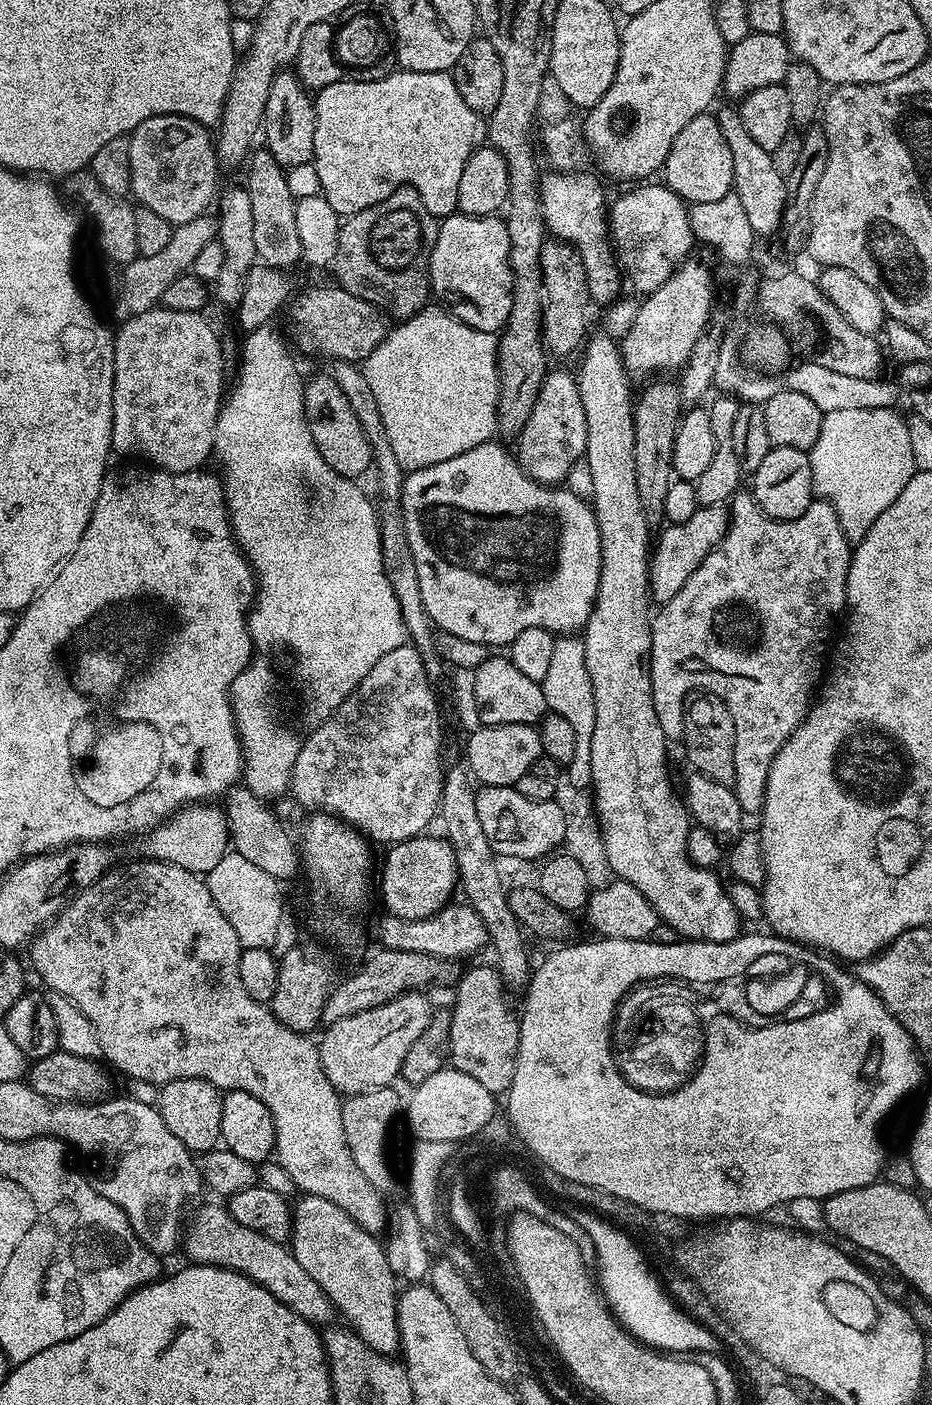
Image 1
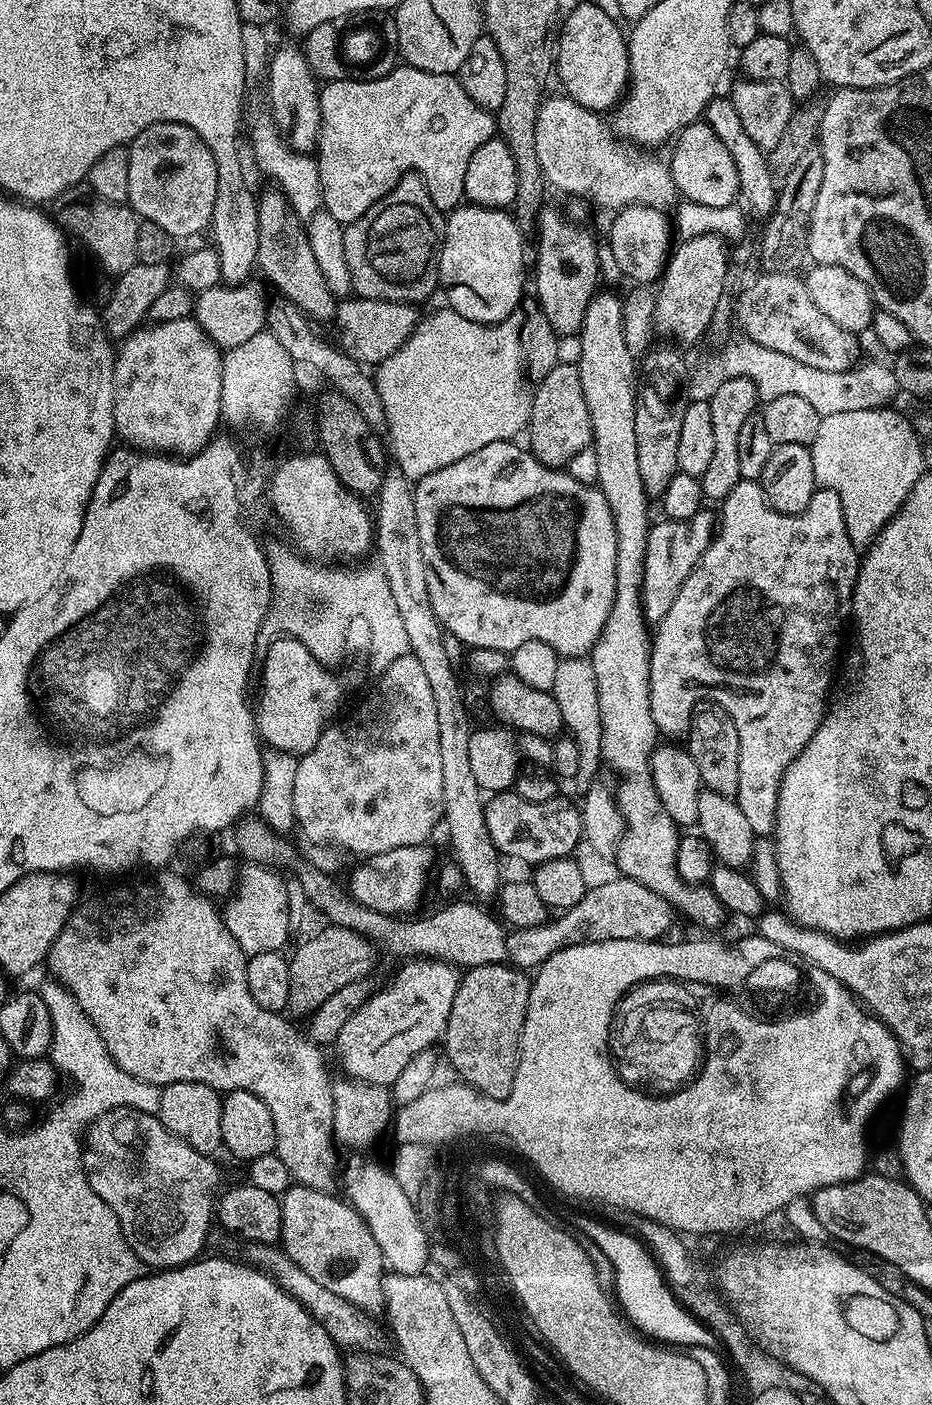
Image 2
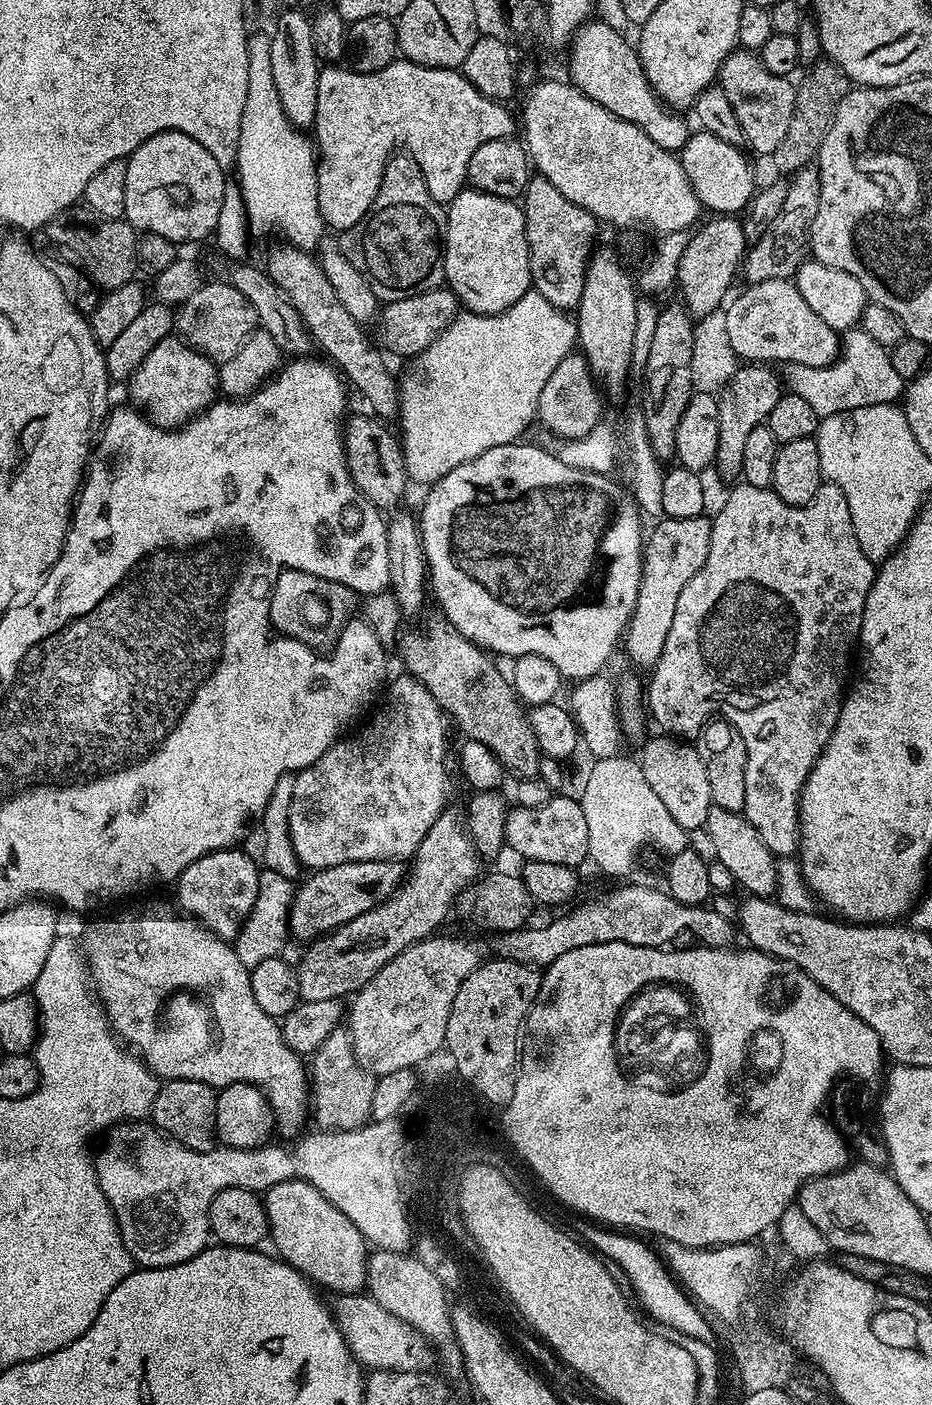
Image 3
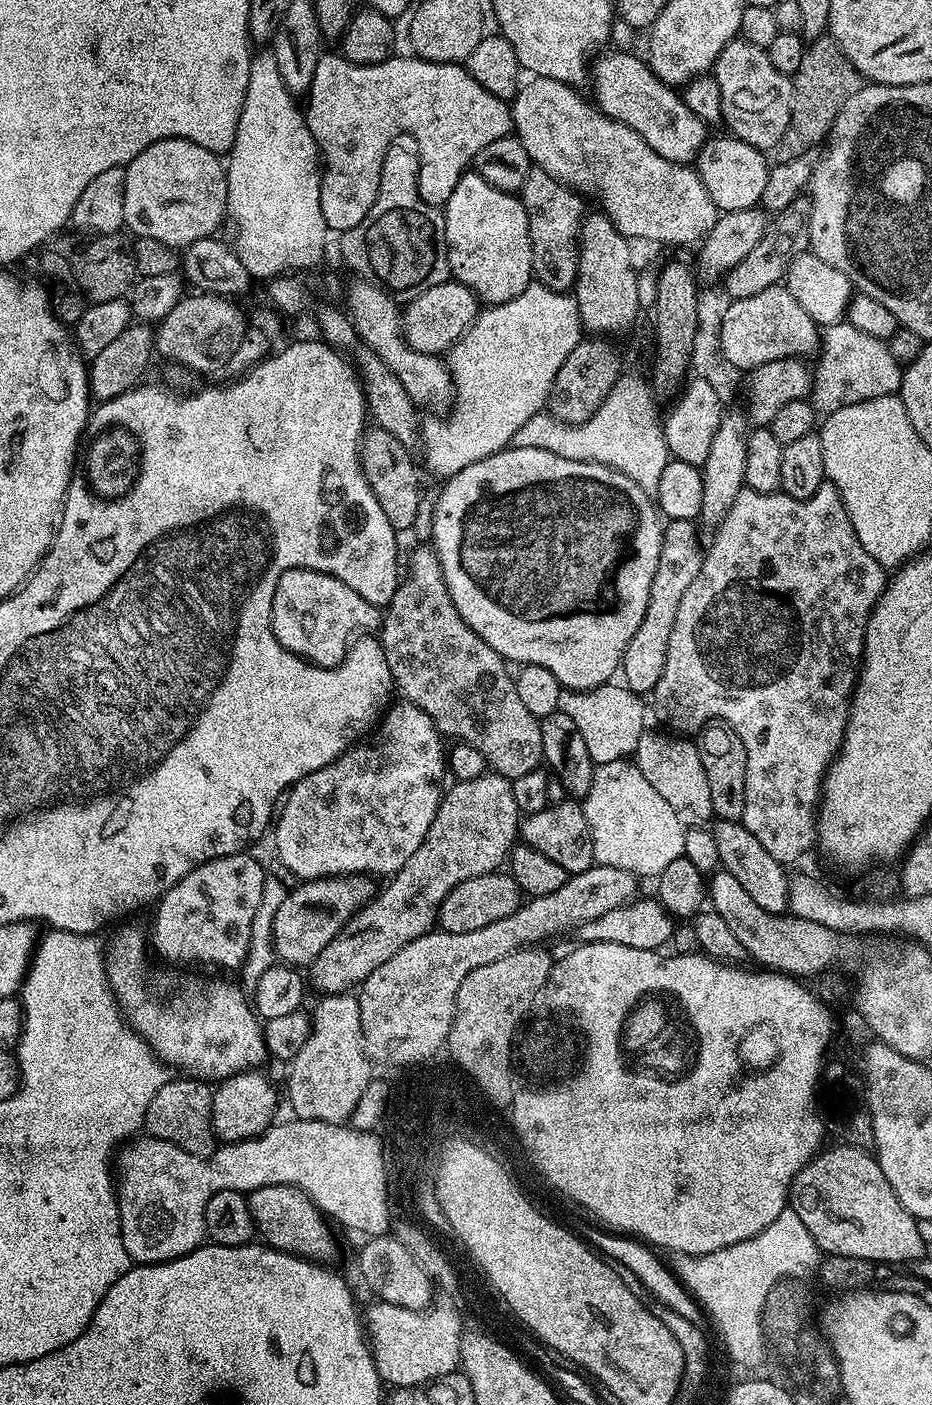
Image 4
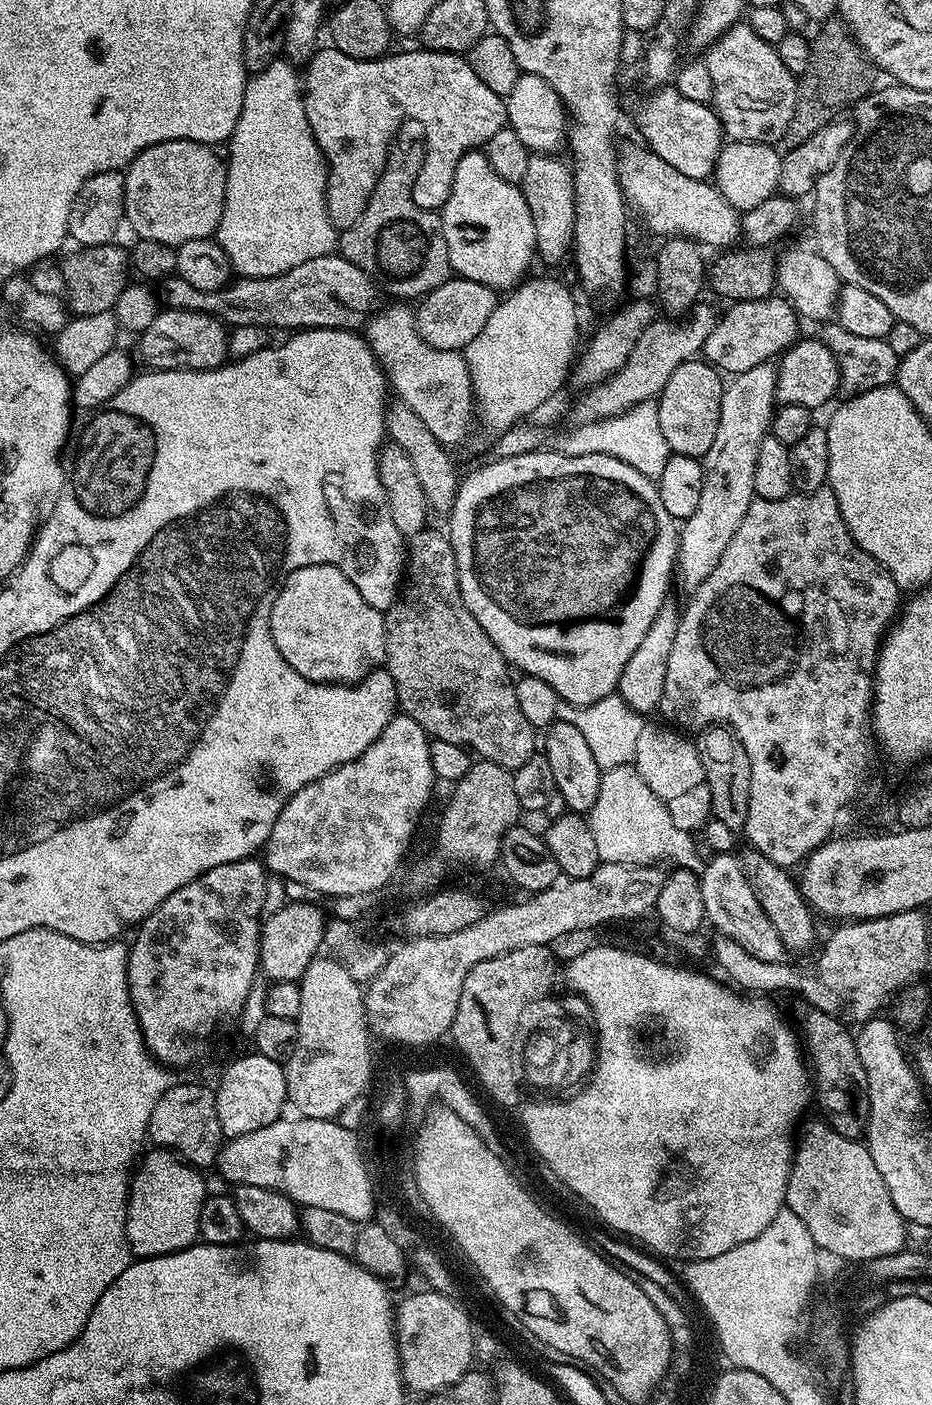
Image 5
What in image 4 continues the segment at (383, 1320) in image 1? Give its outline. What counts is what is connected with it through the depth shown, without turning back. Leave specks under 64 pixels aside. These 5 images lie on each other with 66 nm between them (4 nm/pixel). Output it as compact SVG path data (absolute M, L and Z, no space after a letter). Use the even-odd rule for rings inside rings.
M293 1184L262 1186L247 1193L247 1197L256 1231L269 1248L291 1252L293 1256L303 1256L305 1260L317 1262L332 1262L328 1260L335 1258L336 1236L332 1233L333 1225L302 1190L298 1190Z

